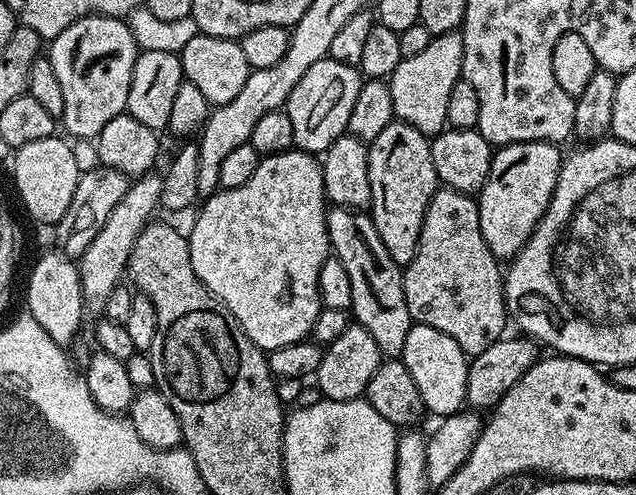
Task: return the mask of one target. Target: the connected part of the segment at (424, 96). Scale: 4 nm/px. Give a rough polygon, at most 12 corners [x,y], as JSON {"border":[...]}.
{"border":[[460,33],[438,34],[387,81],[394,115],[436,136],[462,77]]}

